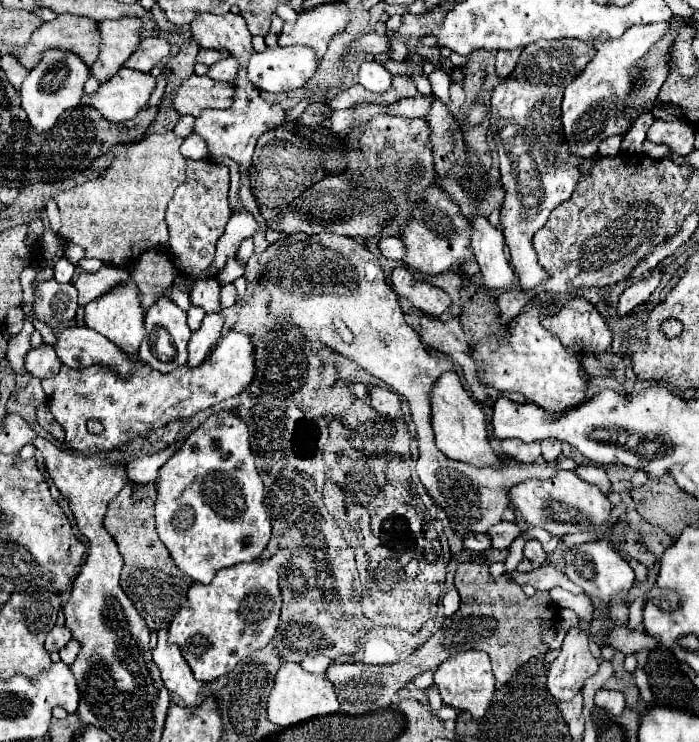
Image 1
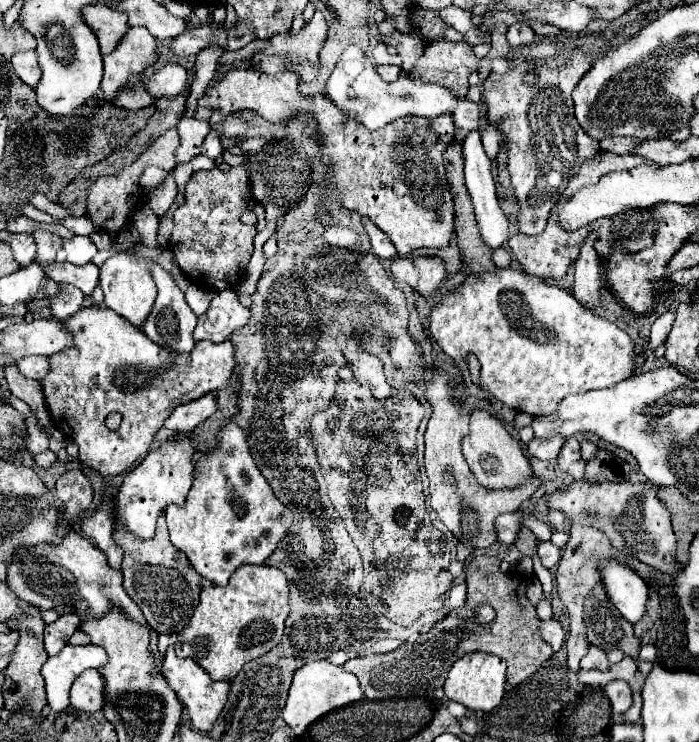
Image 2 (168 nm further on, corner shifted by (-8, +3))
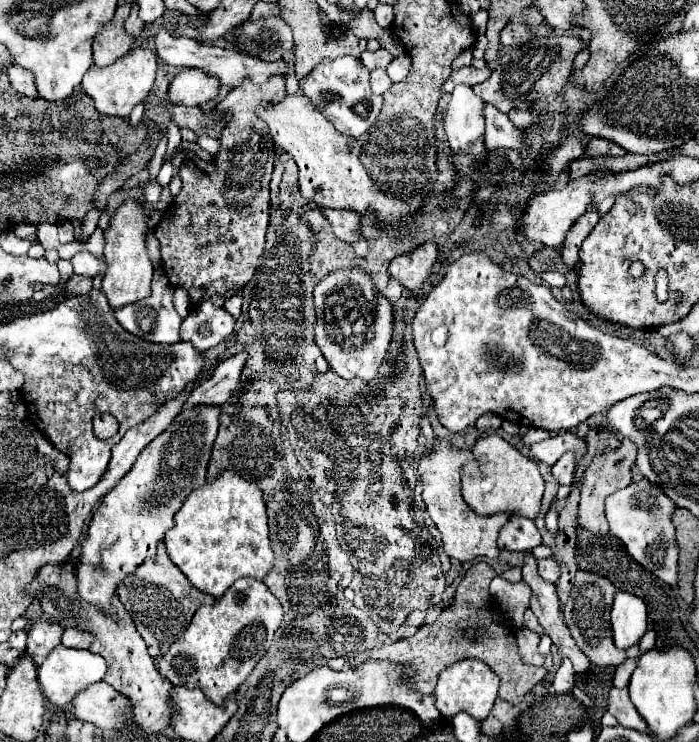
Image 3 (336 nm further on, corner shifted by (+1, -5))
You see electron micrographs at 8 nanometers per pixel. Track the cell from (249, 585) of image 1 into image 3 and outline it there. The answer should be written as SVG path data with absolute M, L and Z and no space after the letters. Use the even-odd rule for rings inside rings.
M253 577L237 579L221 599L209 607L201 605L195 611L183 639L169 647L157 667L173 685L201 687L207 699L221 705L267 653L281 619L283 609L265 583Z

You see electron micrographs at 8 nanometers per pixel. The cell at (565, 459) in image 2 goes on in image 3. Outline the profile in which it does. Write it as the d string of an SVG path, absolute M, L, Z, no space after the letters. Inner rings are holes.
M567 451L553 467L551 473L561 485L571 485L573 483L573 471L575 471L575 453Z

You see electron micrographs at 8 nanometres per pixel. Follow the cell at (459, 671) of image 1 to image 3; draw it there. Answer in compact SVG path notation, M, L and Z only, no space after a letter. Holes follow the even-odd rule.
M463 659L463 661L453 663L439 675L439 681L435 687L435 699L437 699L435 705L445 719L451 719L455 713L465 711L473 719L483 721L489 715L489 711L497 699L497 691L499 691L499 677L493 671L489 671L489 667L485 667L485 663L481 663L477 659Z

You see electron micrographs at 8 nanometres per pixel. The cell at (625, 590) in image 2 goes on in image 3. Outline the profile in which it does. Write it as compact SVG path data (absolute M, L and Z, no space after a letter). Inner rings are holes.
M625 591L615 593L615 603L611 609L613 641L619 649L627 649L645 635L647 629L647 607L645 603Z

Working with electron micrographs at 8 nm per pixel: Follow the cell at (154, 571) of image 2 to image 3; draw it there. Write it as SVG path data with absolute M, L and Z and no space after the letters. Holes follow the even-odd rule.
M163 541L157 545L157 559L145 559L133 575L129 575L121 587L117 587L117 595L125 605L127 613L133 617L137 631L145 639L147 645L171 645L179 637L183 637L187 625L191 623L199 605L213 605L215 597L199 591L189 583L189 579L175 567L175 563L165 553Z

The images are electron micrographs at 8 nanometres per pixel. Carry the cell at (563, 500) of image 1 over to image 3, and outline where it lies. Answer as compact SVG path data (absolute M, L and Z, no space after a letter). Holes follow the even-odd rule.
M647 479L631 483L625 489L611 493L605 499L605 517L609 523L609 535L619 539L627 553L653 575L661 577L667 585L677 585L677 541L671 513L675 503ZM665 541L665 543L659 543Z

